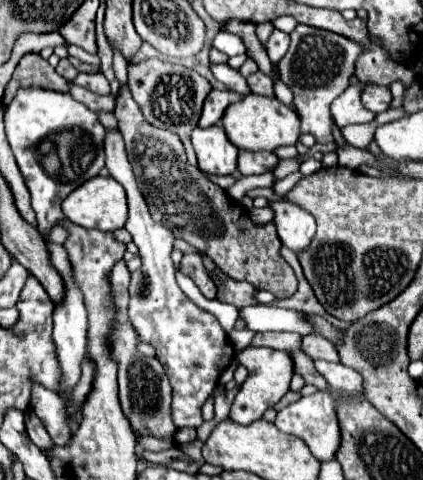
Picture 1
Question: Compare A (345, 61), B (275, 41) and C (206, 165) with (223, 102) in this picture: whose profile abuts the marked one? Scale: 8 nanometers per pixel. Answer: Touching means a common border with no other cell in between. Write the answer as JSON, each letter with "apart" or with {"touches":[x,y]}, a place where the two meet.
{"A":"apart","B":"apart","C":{"touches":[209,126]}}

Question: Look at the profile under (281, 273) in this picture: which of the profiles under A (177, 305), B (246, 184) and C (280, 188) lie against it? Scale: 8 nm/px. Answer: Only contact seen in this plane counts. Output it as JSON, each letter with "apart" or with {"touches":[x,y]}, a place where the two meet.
{"A":{"touches":[140,189]},"B":{"touches":[229,196]},"C":"apart"}

